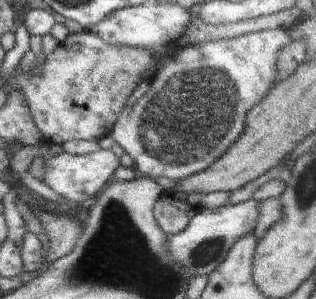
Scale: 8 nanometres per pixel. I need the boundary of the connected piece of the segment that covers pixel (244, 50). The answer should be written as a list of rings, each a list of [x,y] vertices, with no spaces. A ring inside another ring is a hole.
[[[269,29],[269,30],[262,30],[259,32],[249,33],[243,36],[238,36],[235,38],[230,38],[230,39],[221,39],[221,40],[213,39],[212,41],[203,43],[202,45],[198,43],[197,45],[193,45],[192,47],[185,47],[179,50],[179,52],[175,54],[175,56],[171,56],[171,58],[169,58],[169,60],[165,62],[164,69],[162,66],[161,69],[155,72],[155,76],[153,76],[153,78],[149,82],[150,87],[148,88],[148,92],[145,93],[135,105],[131,107],[127,107],[127,106],[123,107],[123,110],[119,113],[119,116],[116,118],[115,124],[113,125],[113,128],[111,129],[111,132],[110,132],[111,136],[113,136],[117,144],[120,144],[124,152],[129,154],[129,156],[131,156],[131,158],[133,159],[133,162],[135,162],[134,168],[136,172],[138,174],[145,175],[146,177],[157,179],[157,178],[165,178],[166,176],[167,178],[169,178],[169,180],[178,181],[179,179],[188,177],[189,175],[205,170],[216,158],[219,158],[219,156],[221,156],[233,144],[233,142],[237,140],[237,138],[241,136],[241,133],[243,132],[243,129],[245,128],[246,114],[249,112],[249,110],[253,108],[253,106],[255,106],[255,104],[257,104],[257,102],[259,102],[267,94],[267,91],[275,84],[274,80],[276,79],[276,76],[277,76],[277,68],[276,68],[277,52],[279,52],[279,50],[281,50],[284,46],[287,46],[291,41],[292,40],[290,39],[289,33],[286,30]]]

